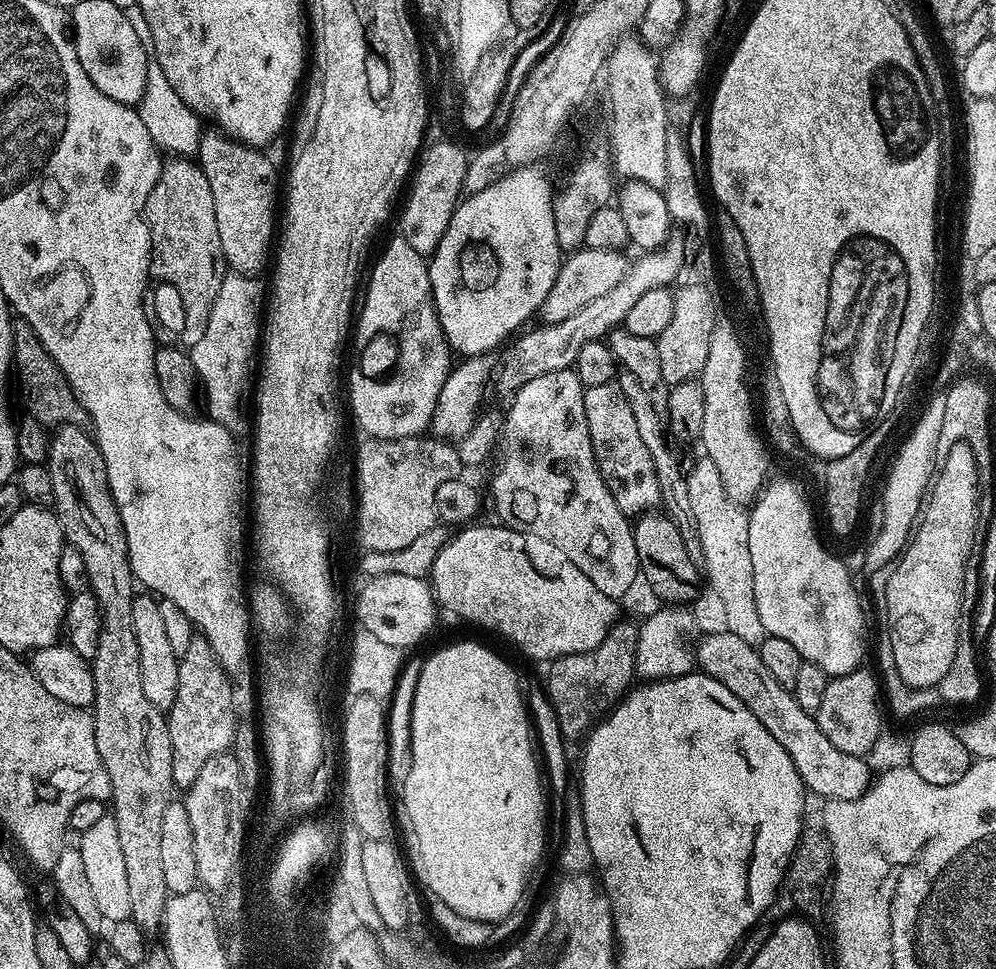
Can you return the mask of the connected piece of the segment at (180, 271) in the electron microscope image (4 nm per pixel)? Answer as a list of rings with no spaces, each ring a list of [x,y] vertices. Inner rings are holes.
[[[168,158],[163,161],[160,183],[154,186],[146,202],[144,219],[148,221],[148,229],[152,235],[151,275],[157,281],[174,286],[174,290],[182,294],[186,322],[179,330],[178,339],[181,340],[179,343],[184,346],[197,344],[202,334],[206,334],[208,315],[214,306],[214,298],[218,298],[218,290],[226,275],[226,265],[222,246],[218,242],[218,218],[214,218],[214,194],[210,190],[210,182],[206,182],[206,174],[202,174],[195,159]]]

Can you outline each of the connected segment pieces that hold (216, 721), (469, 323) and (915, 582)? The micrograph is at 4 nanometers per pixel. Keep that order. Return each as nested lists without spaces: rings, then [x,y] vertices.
[[[199,634],[193,635],[186,654],[179,657],[178,698],[174,706],[168,709],[166,719],[170,730],[170,750],[172,751],[172,783],[177,789],[187,790],[210,758],[227,753],[231,749],[232,743],[236,740],[238,717],[236,717],[236,704],[232,701],[229,675],[218,662],[214,650],[210,650],[210,642],[206,642]]]
[[[525,166],[523,168],[515,168],[514,171],[507,172],[504,176],[499,176],[490,186],[465,195],[460,203],[457,204],[454,214],[450,218],[450,226],[446,226],[446,234],[442,234],[442,242],[438,242],[438,250],[427,261],[428,277],[432,287],[432,301],[436,307],[438,322],[442,326],[444,337],[448,339],[448,346],[453,353],[467,358],[469,356],[490,354],[496,347],[499,349],[509,337],[519,333],[525,327],[523,324],[539,311],[546,294],[550,294],[550,286],[554,286],[554,278],[558,274],[562,263],[559,255],[556,255],[557,257],[552,256],[552,252],[554,253],[556,248],[556,236],[552,232],[553,195],[554,184],[548,181],[547,174],[540,169],[540,166]]]
[[[952,448],[948,461],[938,465],[908,547],[895,561],[893,573],[885,586],[882,608],[883,611],[888,611],[886,633],[892,640],[894,664],[898,674],[909,688],[924,689],[939,685],[953,662],[957,644],[961,643],[960,599],[963,597],[963,572],[968,570],[967,559],[974,546],[975,524],[979,520],[977,502],[976,468],[972,468],[972,452],[968,452],[968,448]]]

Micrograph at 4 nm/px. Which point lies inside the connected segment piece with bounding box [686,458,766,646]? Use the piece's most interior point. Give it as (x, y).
(721, 525)

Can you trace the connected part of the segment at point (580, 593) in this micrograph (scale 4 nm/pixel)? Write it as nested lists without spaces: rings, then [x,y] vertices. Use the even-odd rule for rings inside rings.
[[[473,523],[464,526],[460,532],[451,537],[444,549],[434,558],[434,566],[430,573],[432,594],[441,609],[453,612],[472,624],[481,624],[484,628],[493,628],[501,632],[512,644],[517,644],[528,656],[536,660],[551,662],[560,656],[582,654],[586,650],[594,650],[602,638],[621,619],[620,608],[613,597],[602,594],[574,562],[555,551],[548,550],[544,556],[544,564],[540,561],[541,545],[532,542],[523,532],[514,530],[499,523]]]

